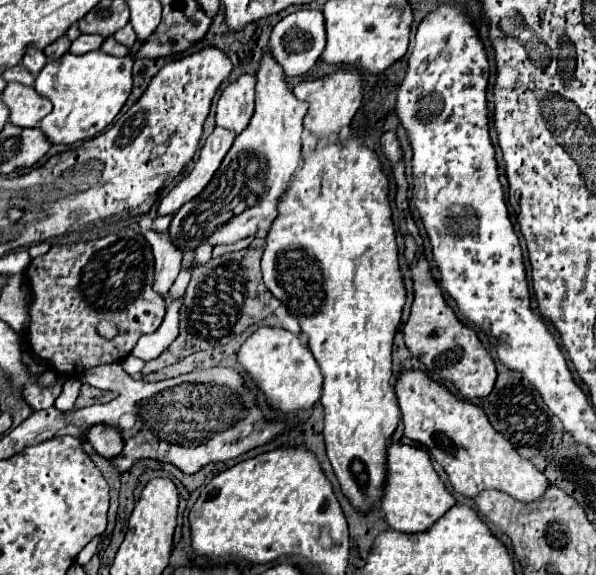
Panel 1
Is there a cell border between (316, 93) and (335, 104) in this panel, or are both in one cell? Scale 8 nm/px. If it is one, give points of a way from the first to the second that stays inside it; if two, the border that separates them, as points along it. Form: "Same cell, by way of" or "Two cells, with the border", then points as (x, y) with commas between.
Same cell, by way of (328, 92)

